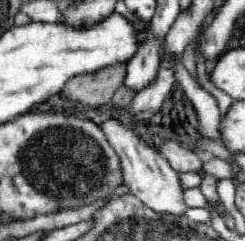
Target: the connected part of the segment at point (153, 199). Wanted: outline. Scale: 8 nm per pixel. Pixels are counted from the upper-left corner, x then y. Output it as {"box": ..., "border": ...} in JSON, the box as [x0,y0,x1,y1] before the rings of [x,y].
{"box":[100,119,188,216],"border":[[[107,119],[100,127],[120,158],[127,191],[139,198],[142,204],[159,214],[175,214],[176,216],[185,214],[188,207],[183,201],[184,190],[179,181],[180,173],[170,165],[170,162],[163,158],[154,147],[147,145],[147,142],[136,133],[136,130],[129,128],[129,125],[123,124],[121,120]]]}

